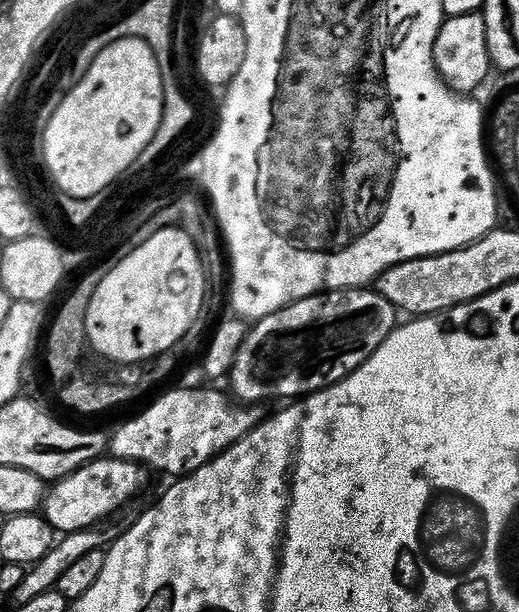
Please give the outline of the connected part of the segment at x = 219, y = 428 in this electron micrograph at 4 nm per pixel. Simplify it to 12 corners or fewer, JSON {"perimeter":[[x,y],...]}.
{"perimeter":[[216,388],[163,391],[111,455],[196,472],[254,423]]}

